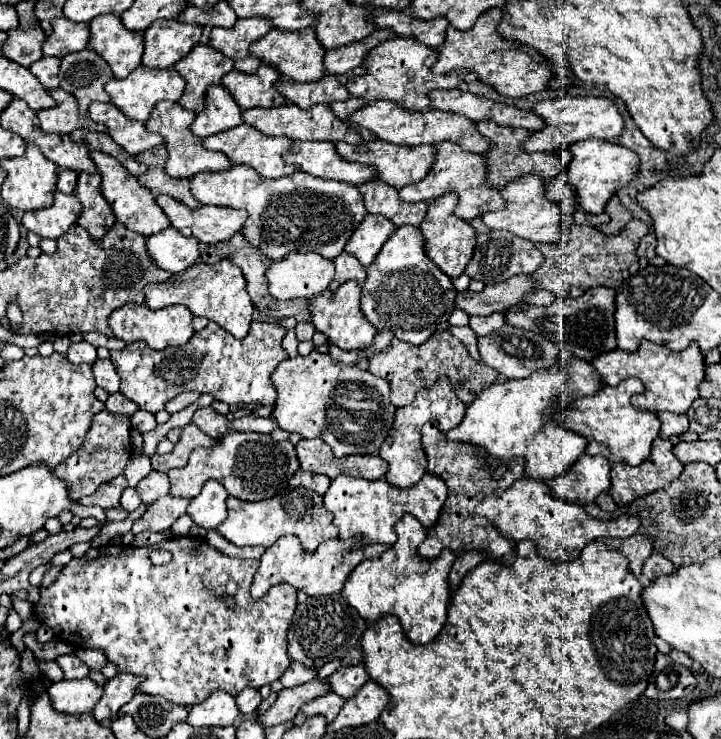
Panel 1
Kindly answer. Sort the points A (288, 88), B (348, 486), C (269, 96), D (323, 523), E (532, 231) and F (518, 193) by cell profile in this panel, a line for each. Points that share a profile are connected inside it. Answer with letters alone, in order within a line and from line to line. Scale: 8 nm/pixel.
A
B
C
D
E F

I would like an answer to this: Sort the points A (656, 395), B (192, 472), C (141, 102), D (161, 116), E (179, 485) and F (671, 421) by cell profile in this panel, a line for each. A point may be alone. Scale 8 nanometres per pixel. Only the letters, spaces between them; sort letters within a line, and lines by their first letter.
A
B E
C
D
F

